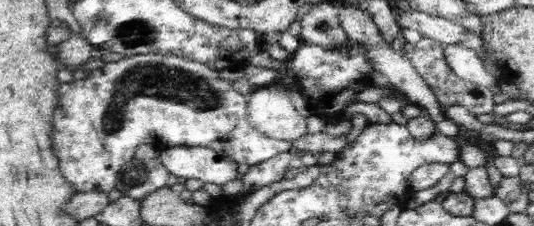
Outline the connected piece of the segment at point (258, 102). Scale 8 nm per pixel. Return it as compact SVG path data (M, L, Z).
M272 84L249 95L247 120L270 139L292 142L307 133L307 118L298 114L285 88Z

